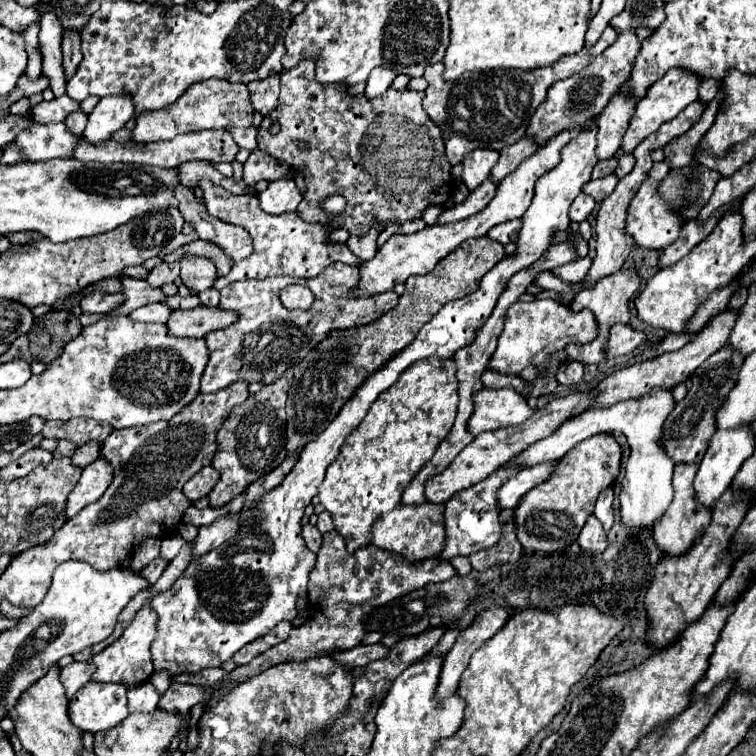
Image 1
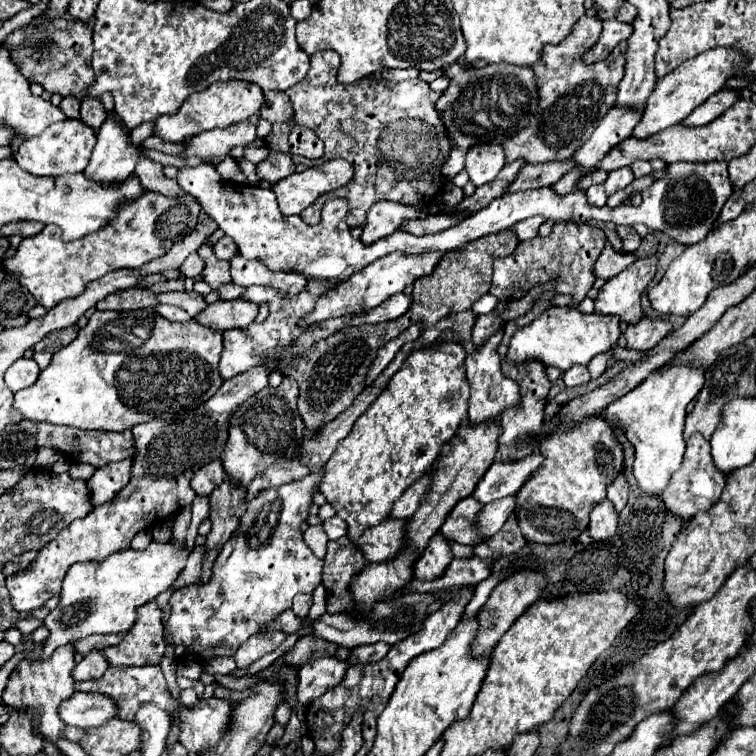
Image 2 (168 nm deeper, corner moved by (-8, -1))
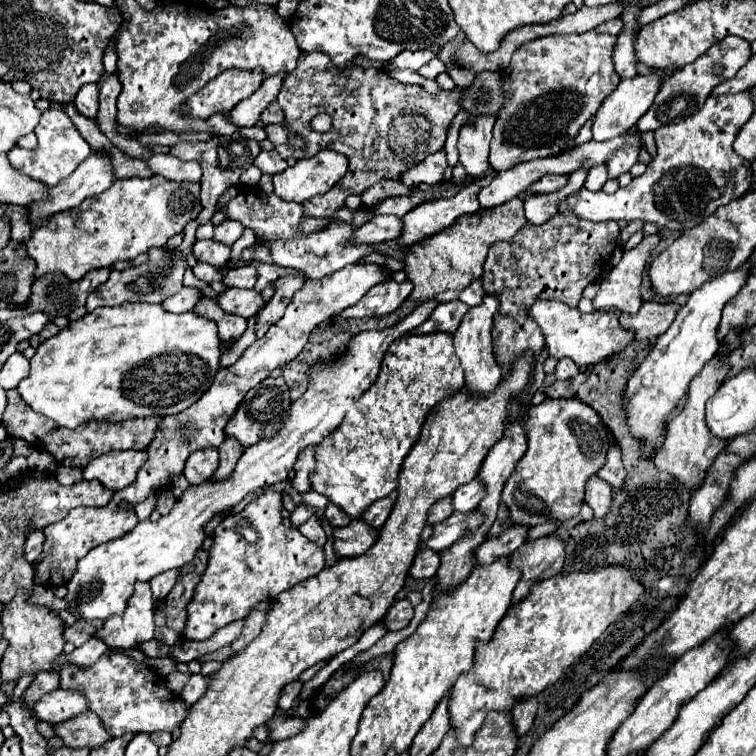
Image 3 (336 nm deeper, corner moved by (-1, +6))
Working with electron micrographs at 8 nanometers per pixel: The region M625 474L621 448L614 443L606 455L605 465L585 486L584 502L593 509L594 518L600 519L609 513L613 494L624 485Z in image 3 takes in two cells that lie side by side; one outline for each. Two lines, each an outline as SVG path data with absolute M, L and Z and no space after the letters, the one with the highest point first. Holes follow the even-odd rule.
M614 443L606 455L605 465L596 473L602 481L610 485L614 492L619 491L624 485L626 471L622 463L622 452L618 444Z
M598 475L591 476L585 486L584 502L594 512L594 518L602 518L609 513L614 491Z

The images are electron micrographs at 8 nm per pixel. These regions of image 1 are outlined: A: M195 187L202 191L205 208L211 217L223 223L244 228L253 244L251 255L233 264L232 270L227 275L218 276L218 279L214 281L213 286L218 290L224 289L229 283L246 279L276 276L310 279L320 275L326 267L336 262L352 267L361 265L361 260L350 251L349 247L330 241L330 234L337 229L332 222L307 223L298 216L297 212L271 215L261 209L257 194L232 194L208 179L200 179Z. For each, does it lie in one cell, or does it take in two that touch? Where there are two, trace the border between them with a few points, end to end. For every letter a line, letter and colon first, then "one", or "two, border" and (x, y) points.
A: one

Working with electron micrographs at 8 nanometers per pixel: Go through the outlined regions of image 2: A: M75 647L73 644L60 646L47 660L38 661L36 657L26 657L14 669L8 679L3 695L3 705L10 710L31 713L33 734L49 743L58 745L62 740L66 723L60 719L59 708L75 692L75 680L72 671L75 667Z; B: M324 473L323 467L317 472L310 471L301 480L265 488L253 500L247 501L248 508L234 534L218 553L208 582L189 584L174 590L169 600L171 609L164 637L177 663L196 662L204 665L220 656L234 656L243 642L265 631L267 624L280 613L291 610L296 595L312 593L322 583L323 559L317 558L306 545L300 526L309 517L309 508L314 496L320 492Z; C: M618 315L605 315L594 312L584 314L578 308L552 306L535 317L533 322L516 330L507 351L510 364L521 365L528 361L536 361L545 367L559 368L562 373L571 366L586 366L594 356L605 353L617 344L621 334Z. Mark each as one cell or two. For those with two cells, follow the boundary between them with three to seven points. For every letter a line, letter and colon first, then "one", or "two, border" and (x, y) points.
A: one
B: one
C: one

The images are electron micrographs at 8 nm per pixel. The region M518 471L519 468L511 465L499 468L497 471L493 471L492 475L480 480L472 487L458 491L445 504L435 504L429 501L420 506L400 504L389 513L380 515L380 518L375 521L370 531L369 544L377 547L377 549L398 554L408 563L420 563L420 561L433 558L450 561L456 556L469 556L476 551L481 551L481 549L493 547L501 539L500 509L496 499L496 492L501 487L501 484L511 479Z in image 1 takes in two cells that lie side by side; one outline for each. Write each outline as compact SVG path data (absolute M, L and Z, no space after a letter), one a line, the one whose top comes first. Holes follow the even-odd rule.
M506 465L493 471L492 475L480 480L478 483L458 491L452 495L444 507L445 544L439 558L447 561L456 556L469 556L481 549L493 547L501 539L501 526L499 522L500 509L496 499L496 492L501 484L511 479L519 468Z
M427 501L420 506L398 505L389 513L380 515L370 531L369 544L383 551L398 554L408 563L420 563L439 558L445 544L443 504Z

